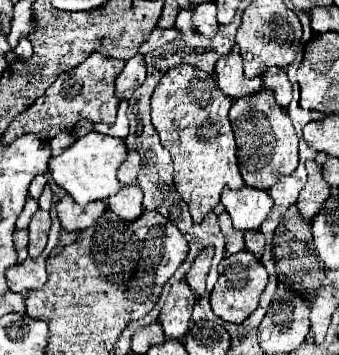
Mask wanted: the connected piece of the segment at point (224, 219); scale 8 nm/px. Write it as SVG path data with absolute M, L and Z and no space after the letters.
M222 212L218 216L218 224L220 224L220 230L226 238L226 254L236 254L240 250L244 250L244 236L242 236L242 230L236 230L230 222L230 216L226 212Z

